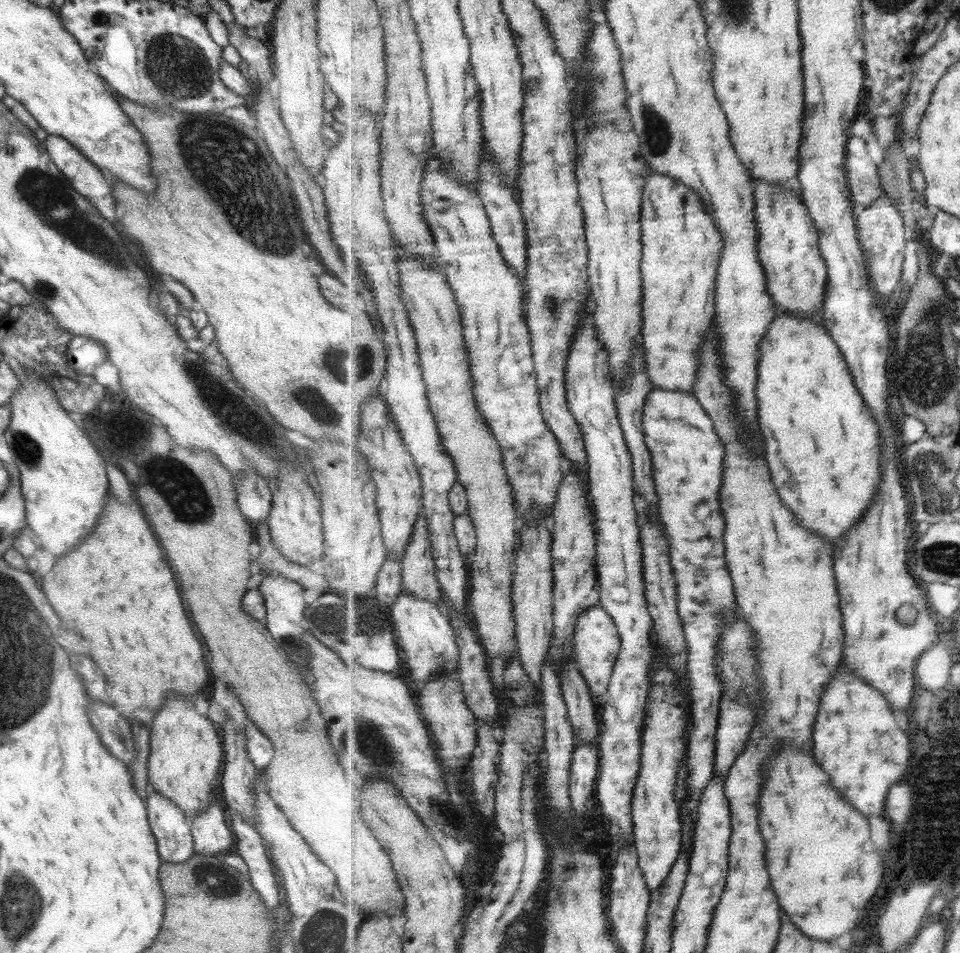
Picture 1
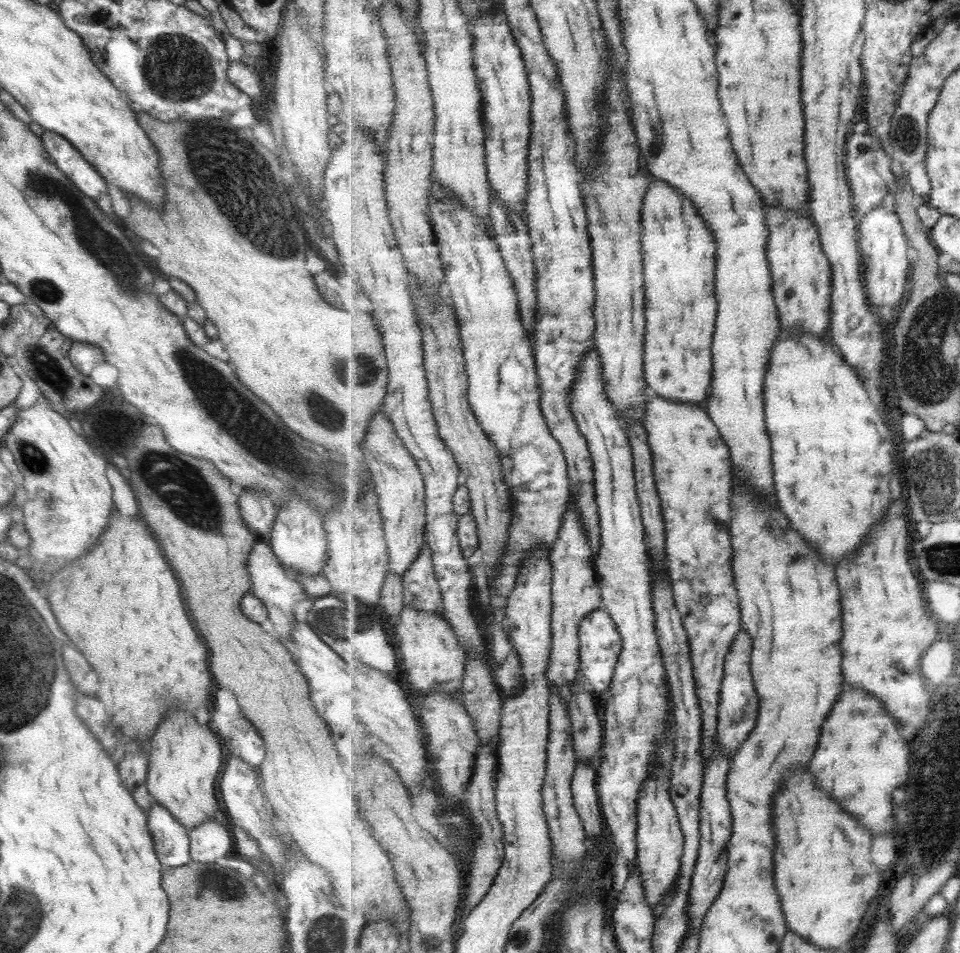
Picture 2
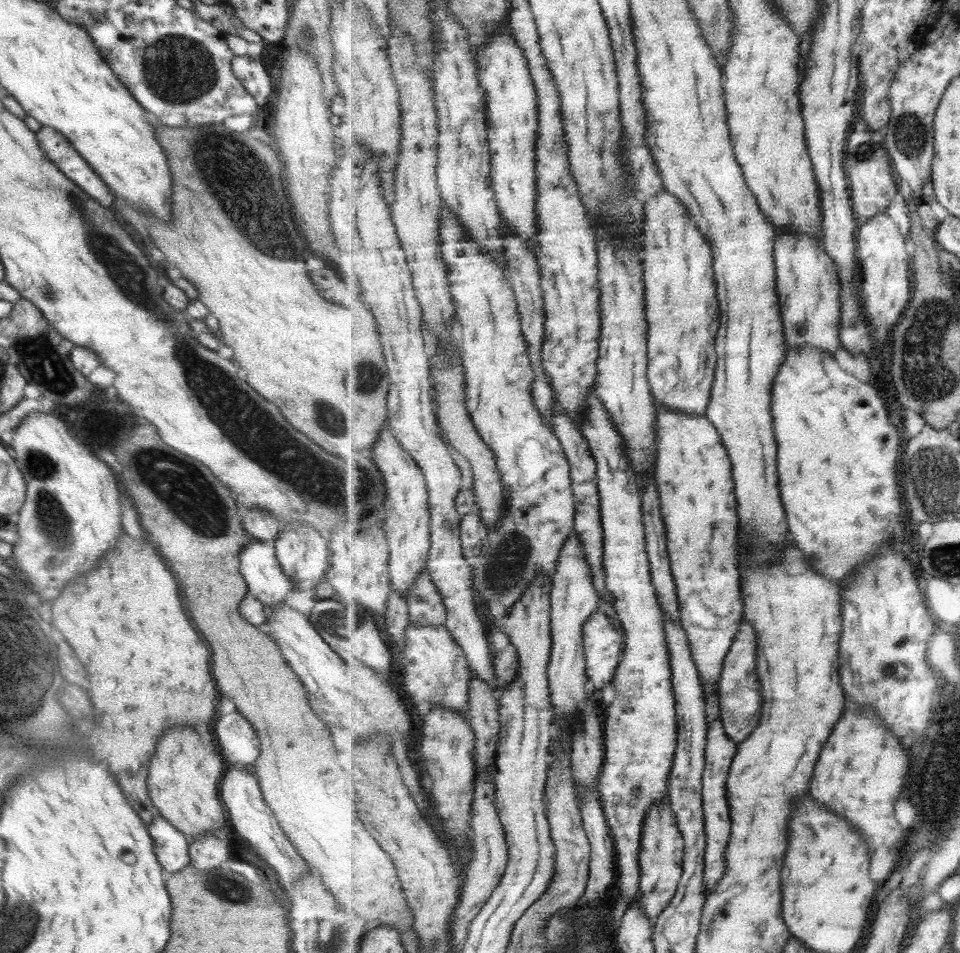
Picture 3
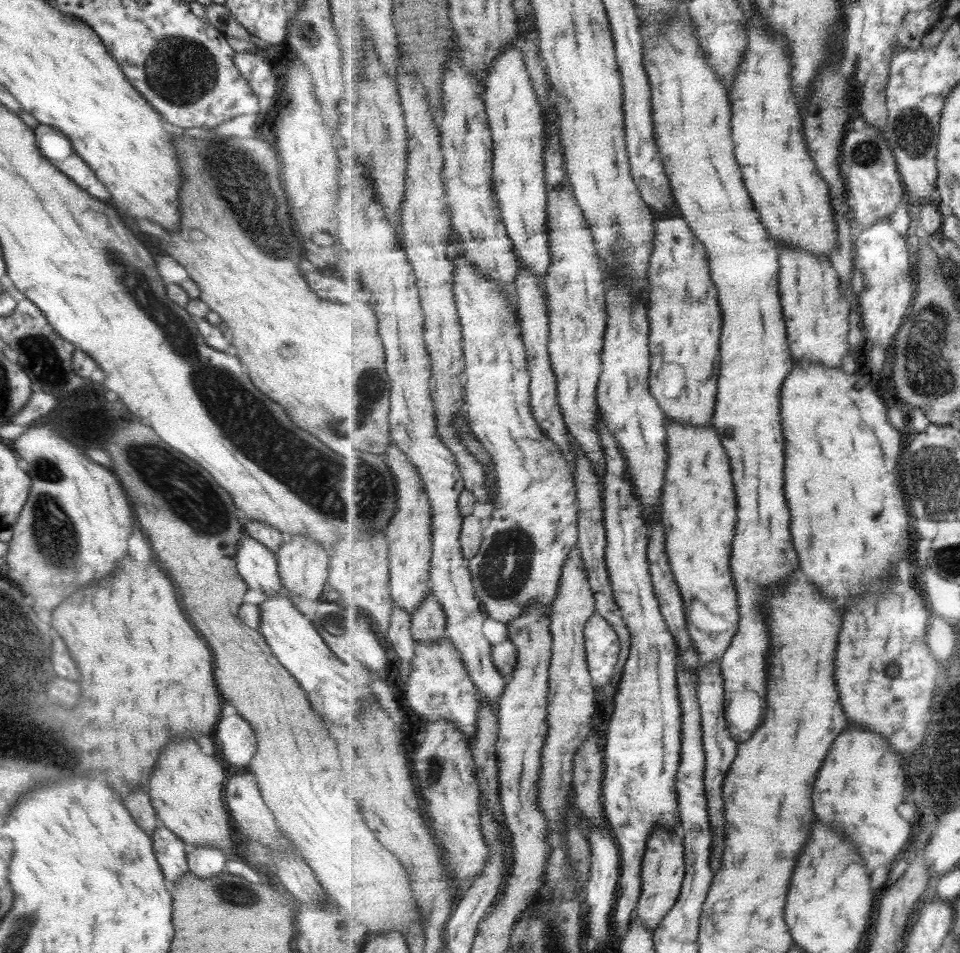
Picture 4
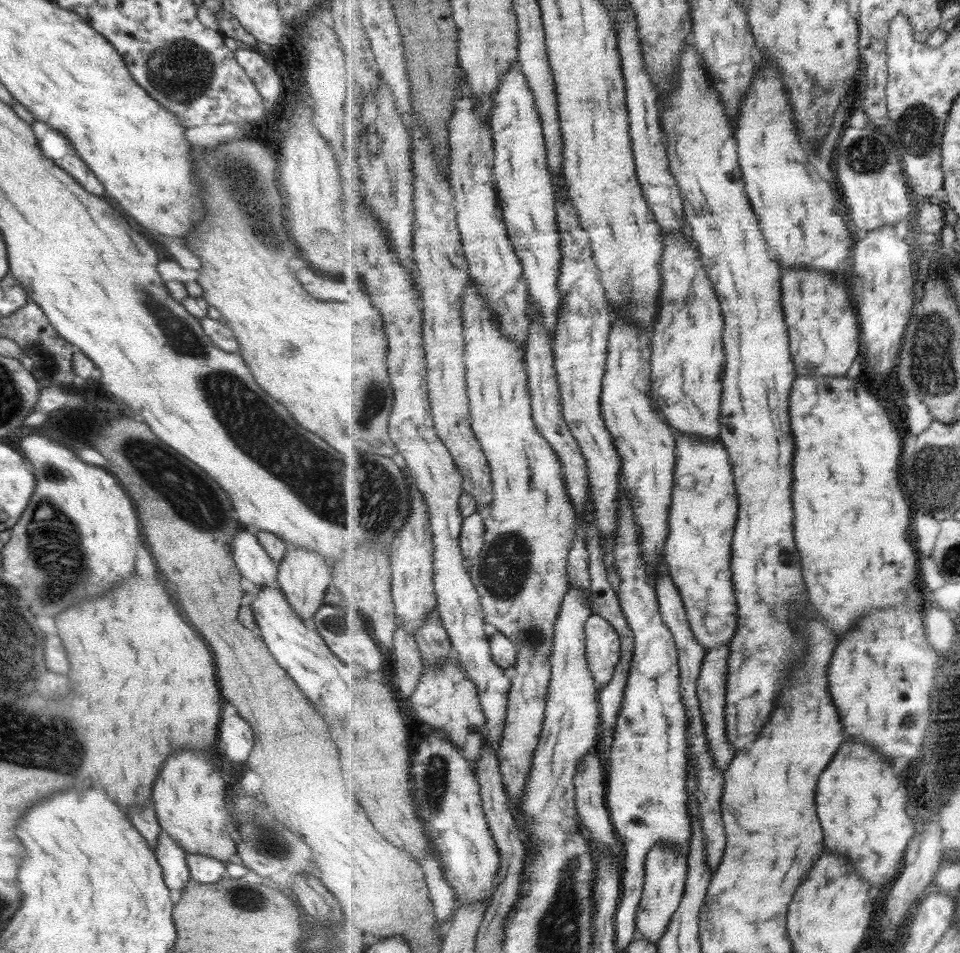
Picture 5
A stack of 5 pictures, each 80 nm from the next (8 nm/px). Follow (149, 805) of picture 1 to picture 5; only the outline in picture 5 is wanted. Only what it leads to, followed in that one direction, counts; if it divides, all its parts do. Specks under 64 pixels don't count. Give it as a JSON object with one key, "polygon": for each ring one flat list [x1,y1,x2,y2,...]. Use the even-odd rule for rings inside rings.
{"polygon":[[161,831,154,846,154,855,161,867,165,886,181,892,185,881,190,878,186,865,186,852]]}

